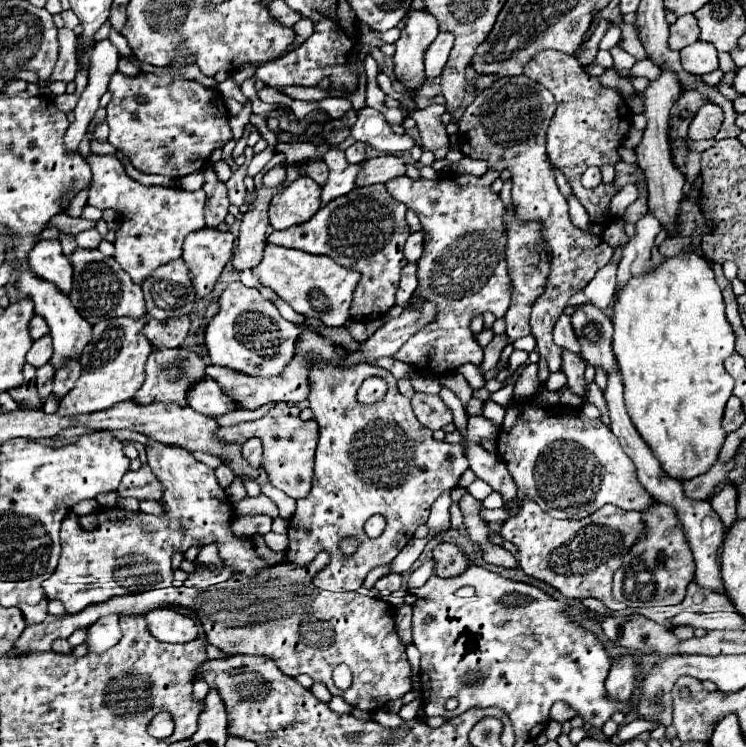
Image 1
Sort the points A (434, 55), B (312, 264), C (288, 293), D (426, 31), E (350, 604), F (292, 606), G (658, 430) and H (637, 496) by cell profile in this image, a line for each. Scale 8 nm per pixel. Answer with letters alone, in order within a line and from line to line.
A
B C
D
E F
G
H

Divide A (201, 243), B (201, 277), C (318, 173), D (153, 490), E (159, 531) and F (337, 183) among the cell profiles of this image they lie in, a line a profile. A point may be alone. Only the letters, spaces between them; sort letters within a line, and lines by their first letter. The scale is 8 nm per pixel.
A B
C
D
E
F

